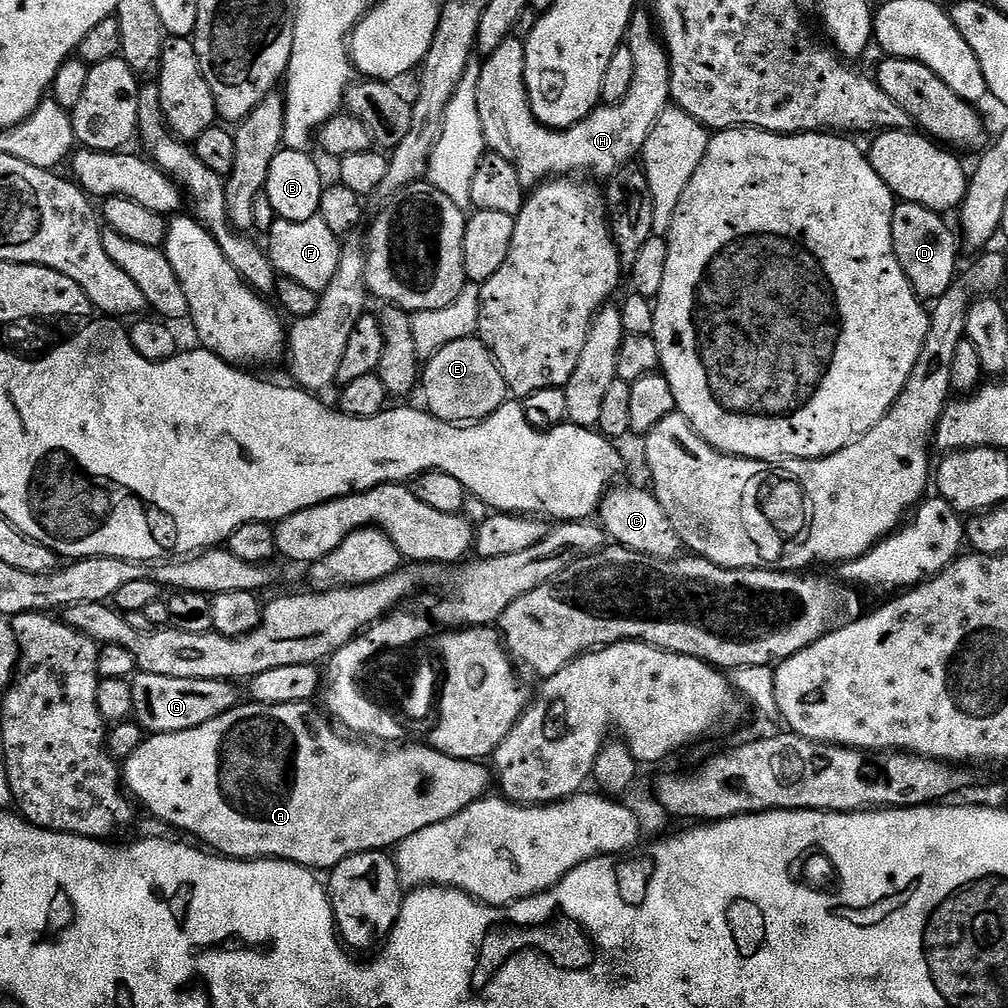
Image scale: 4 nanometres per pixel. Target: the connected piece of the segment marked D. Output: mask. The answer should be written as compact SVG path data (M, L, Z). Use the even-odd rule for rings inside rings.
M897 203L892 212L892 249L910 282L910 286L916 291L917 296L924 302L935 302L946 290L950 290L953 280L958 275L956 268L956 244L958 248L958 236L944 225L945 217L938 212L932 212L921 204Z

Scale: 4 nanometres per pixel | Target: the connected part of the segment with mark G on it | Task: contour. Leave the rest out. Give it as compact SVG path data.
M137 671L131 677L132 715L131 719L144 729L145 733L181 732L194 730L210 718L218 718L235 708L238 697L227 680L207 680L206 678L166 678L162 674Z

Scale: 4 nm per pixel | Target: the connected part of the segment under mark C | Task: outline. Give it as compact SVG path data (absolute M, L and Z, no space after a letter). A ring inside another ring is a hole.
M609 487L598 509L598 517L600 516L598 524L603 528L605 537L613 545L629 548L643 556L679 557L682 545L655 495L647 487L644 487L645 489L616 487Z

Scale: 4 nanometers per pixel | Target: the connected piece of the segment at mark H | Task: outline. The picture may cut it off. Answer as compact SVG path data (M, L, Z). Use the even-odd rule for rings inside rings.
M633 11L632 20L628 24L626 33L626 47L636 65L632 74L632 81L626 94L620 100L605 103L592 109L591 114L569 128L547 128L532 117L532 107L528 105L528 94L524 91L524 40L509 38L503 40L498 47L487 53L486 59L480 64L480 77L476 87L476 106L478 118L481 122L481 132L484 135L485 145L495 155L501 156L514 168L517 178L525 186L539 186L546 180L553 178L568 178L573 174L587 174L589 177L613 176L618 169L631 165L632 160L641 155L644 142L656 119L670 104L668 90L668 52L658 39L654 20L647 11Z

